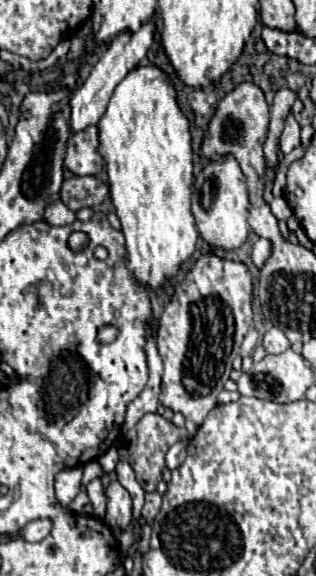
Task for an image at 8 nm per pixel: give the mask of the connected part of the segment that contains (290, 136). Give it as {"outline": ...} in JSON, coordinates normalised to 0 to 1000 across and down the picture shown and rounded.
{"outline":[[[918,198],[918,205],[905,205],[905,219],[886,236],[886,257],[899,267],[911,267],[937,253],[949,253],[949,215],[937,212],[930,198]]]}

